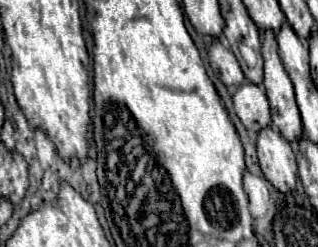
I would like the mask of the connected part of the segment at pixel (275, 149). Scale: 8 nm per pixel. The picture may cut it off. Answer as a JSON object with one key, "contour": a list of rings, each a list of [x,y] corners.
{"contour":[[[263,128],[257,136],[257,158],[263,176],[281,192],[297,190],[297,162],[291,144],[275,130]]]}

